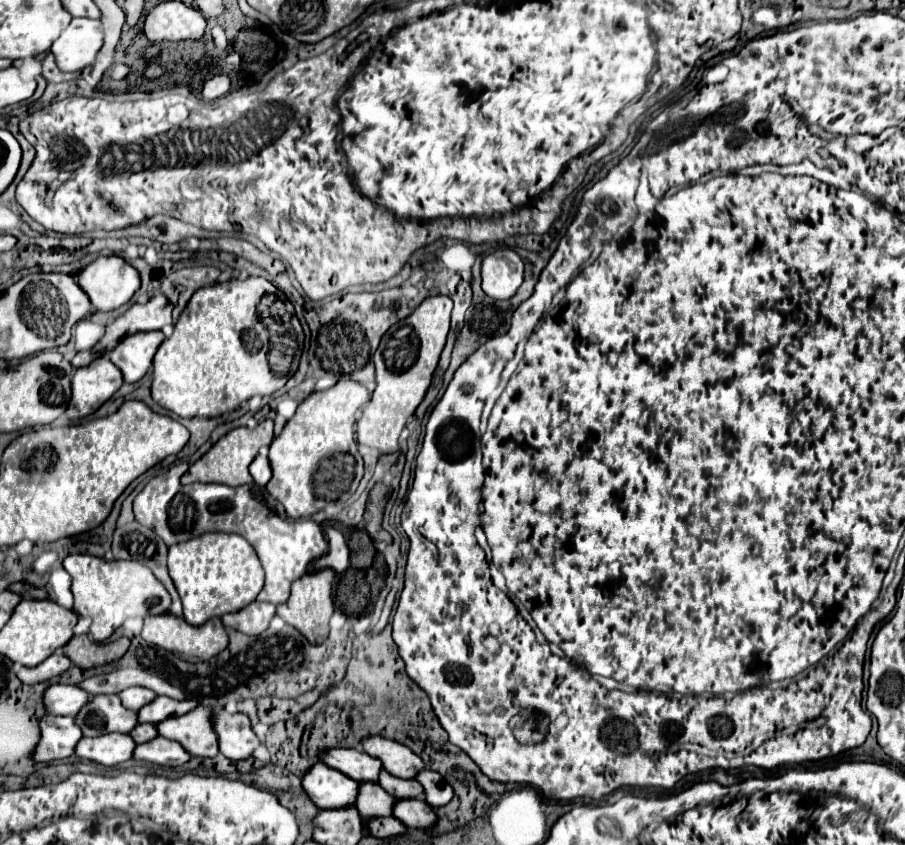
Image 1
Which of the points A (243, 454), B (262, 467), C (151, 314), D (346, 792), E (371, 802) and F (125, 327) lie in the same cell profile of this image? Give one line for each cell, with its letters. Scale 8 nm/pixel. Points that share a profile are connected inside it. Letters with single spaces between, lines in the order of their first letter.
A
B
C F
D
E

